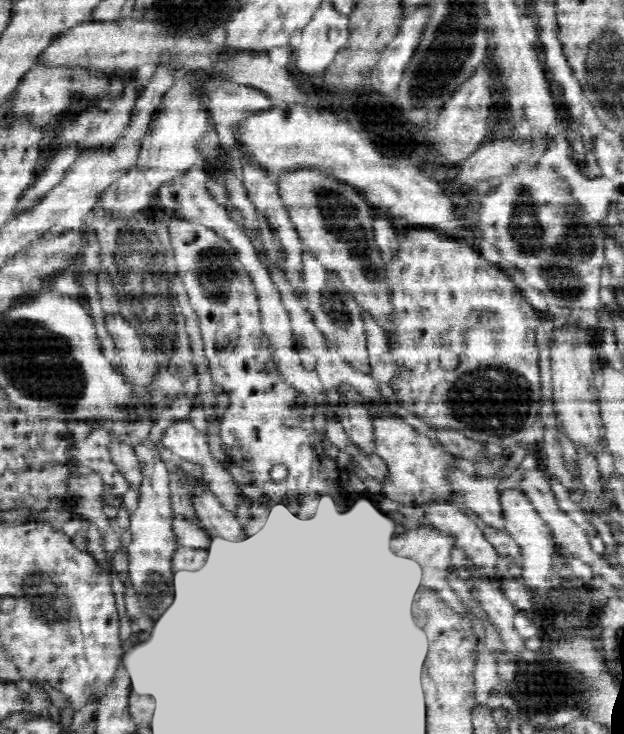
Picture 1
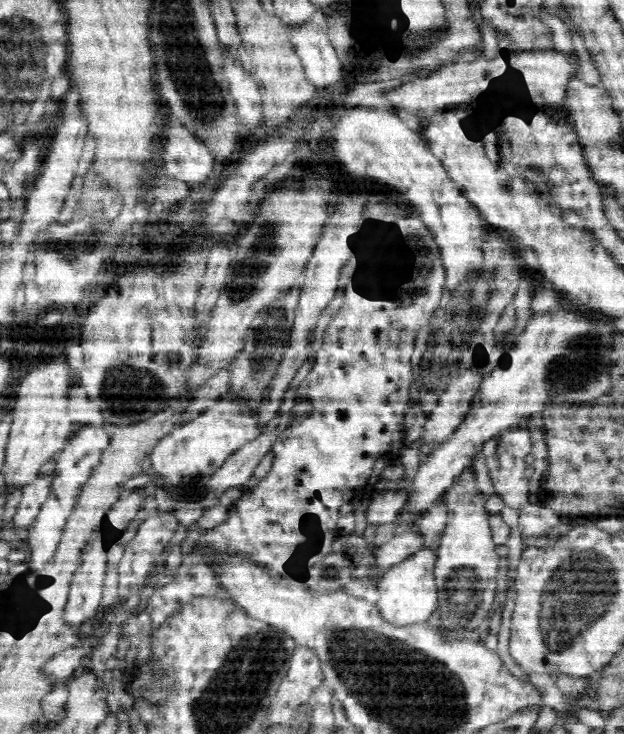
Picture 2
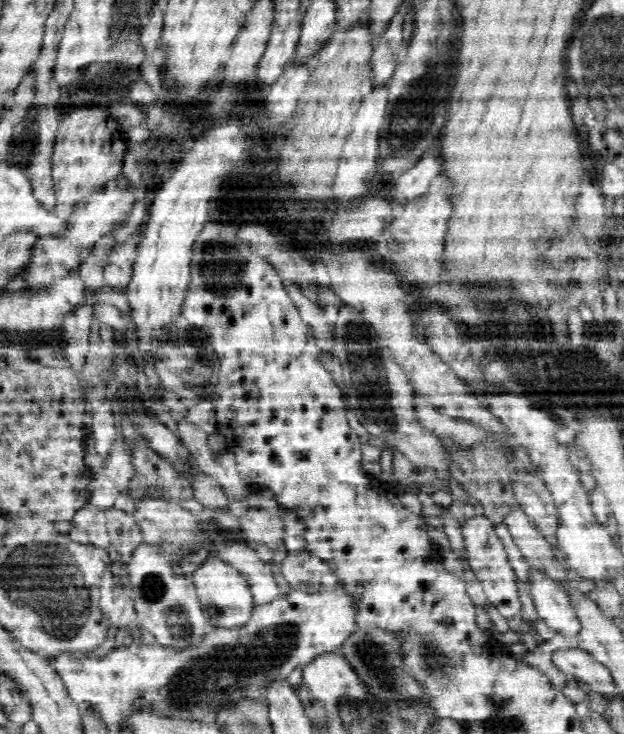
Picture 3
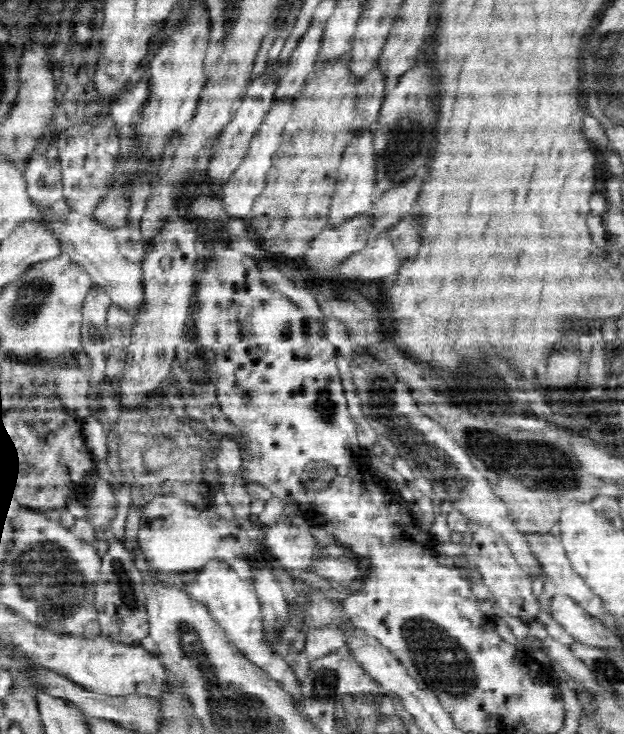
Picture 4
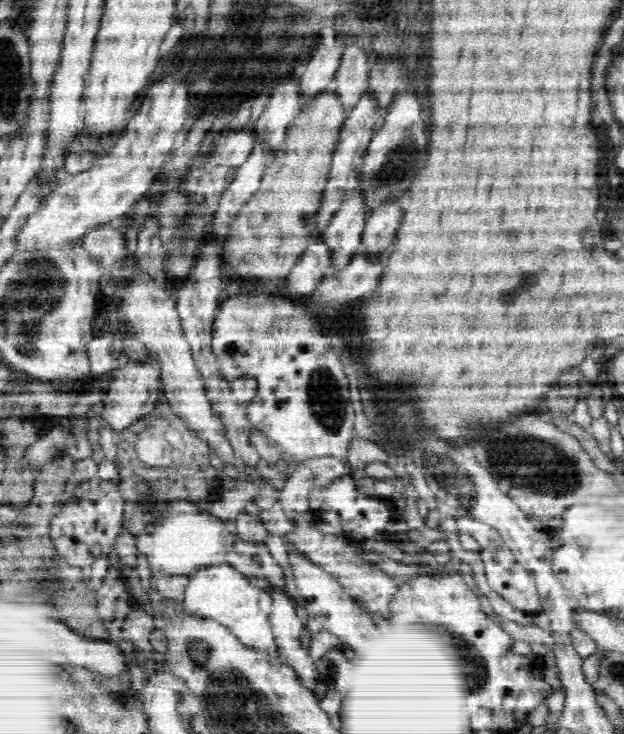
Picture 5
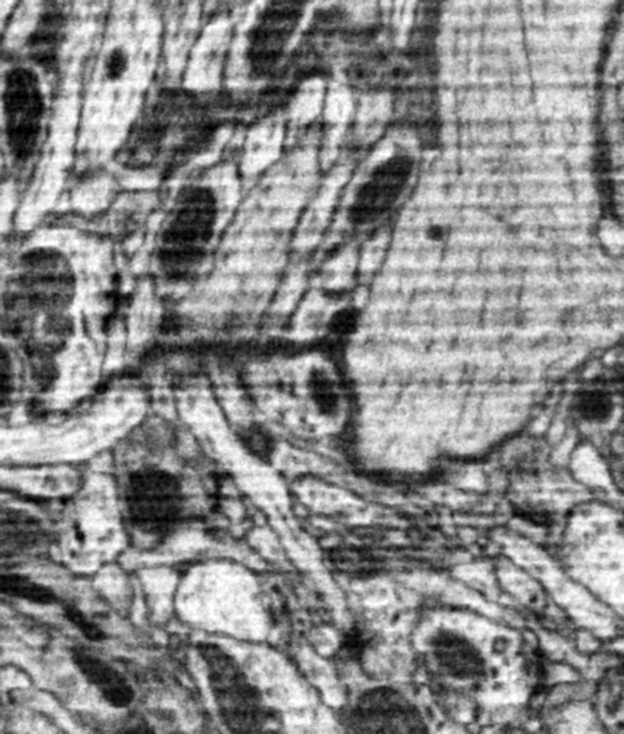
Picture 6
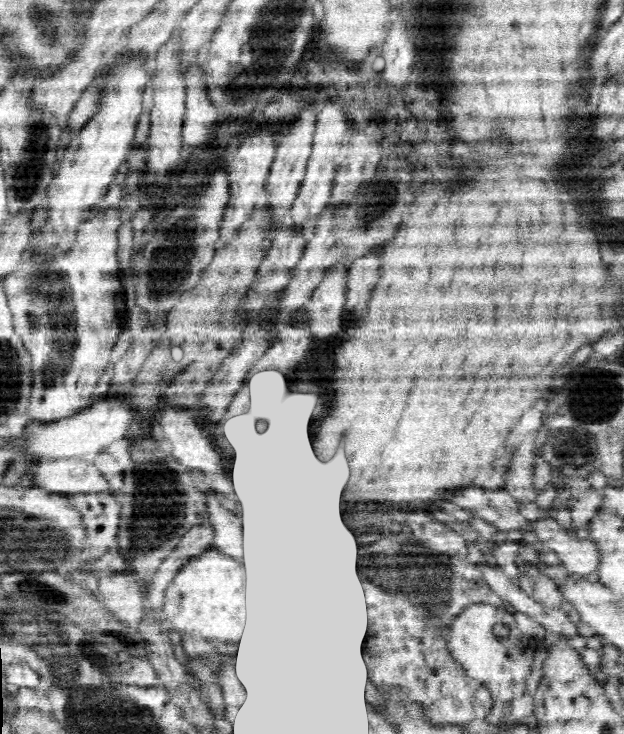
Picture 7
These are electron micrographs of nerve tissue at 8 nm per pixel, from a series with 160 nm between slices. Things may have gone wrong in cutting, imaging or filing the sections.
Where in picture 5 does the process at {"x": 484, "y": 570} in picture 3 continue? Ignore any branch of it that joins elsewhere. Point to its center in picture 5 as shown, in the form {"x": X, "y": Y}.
{"x": 508, "y": 578}

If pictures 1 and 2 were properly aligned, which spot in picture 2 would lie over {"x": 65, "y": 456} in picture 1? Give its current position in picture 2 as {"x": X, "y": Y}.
{"x": 558, "y": 456}

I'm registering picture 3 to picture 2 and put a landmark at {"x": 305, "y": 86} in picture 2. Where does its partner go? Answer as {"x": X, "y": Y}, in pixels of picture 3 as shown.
{"x": 318, "y": 86}

